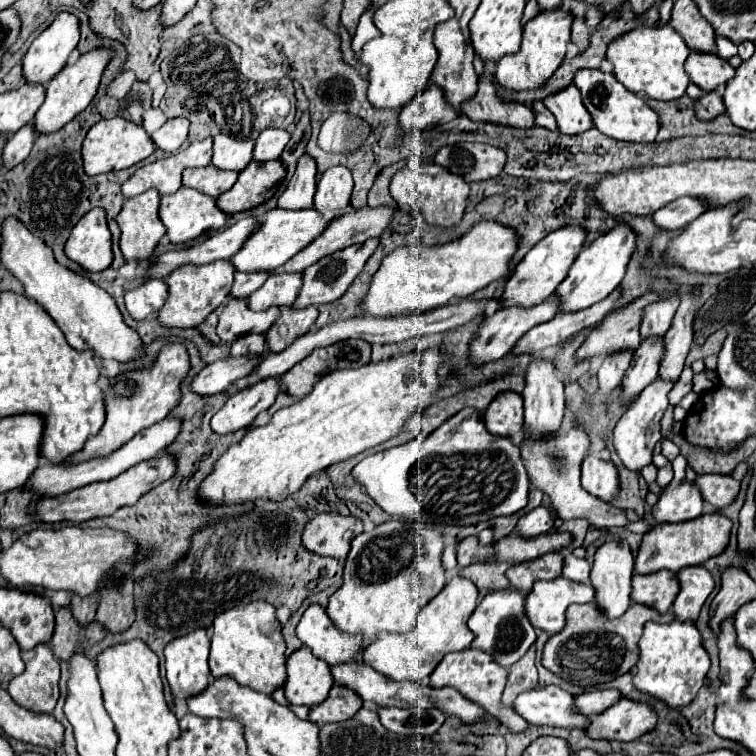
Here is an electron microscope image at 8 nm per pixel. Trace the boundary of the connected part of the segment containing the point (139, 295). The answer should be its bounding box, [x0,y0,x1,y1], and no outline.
[124,279,168,321]

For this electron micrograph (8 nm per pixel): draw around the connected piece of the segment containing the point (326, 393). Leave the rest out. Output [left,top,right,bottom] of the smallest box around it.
[200,347,448,503]

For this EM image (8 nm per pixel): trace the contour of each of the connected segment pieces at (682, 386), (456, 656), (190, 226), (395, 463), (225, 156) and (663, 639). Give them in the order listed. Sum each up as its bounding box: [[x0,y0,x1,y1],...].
[[668,367,694,405],[428,649,528,733],[160,187,226,245],[352,409,528,527],[212,133,254,171],[634,617,710,707]]

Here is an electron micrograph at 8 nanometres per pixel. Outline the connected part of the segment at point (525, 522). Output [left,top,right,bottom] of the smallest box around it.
[514,507,554,537]

